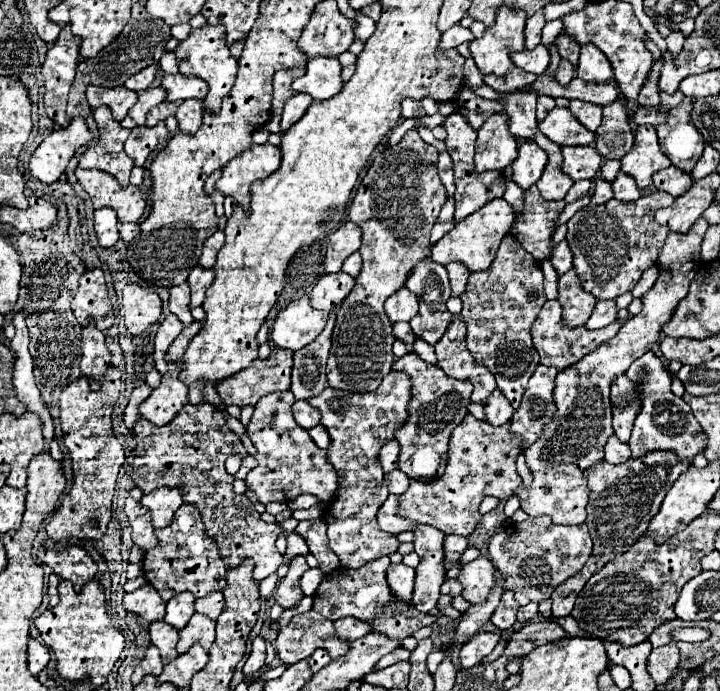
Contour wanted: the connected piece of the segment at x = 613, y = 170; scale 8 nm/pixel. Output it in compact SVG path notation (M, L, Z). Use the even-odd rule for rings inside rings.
M610 159L610 161L604 161L604 165L600 169L600 175L606 177L608 181L614 181L618 171L620 171L620 161L618 159Z

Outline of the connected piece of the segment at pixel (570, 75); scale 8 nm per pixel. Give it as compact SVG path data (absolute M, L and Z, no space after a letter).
M560 61L560 69L558 69L558 73L556 73L556 81L564 87L564 85L568 85L572 79L574 79L574 65L570 63L570 61Z

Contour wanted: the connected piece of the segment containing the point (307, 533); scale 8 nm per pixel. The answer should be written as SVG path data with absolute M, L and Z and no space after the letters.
M312 519L312 521L300 521L296 527L296 533L304 537L304 541L310 547L310 553L318 559L320 569L338 569L340 561L338 557L328 549L328 537L326 537L326 521L324 519Z

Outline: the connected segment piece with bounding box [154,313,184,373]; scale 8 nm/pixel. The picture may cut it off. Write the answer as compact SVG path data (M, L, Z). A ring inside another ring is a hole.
M172 313L166 315L166 319L160 323L158 327L158 333L156 333L156 349L154 349L154 363L156 363L156 369L160 373L166 373L166 361L164 361L164 355L170 347L170 343L180 335L180 331L184 329L184 325L178 321L178 317L174 317Z

